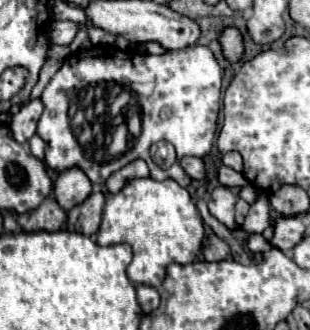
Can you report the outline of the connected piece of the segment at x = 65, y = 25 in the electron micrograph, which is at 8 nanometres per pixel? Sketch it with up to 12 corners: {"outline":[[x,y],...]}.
{"outline":[[69,20],[53,21],[51,41],[69,45],[79,25]]}

